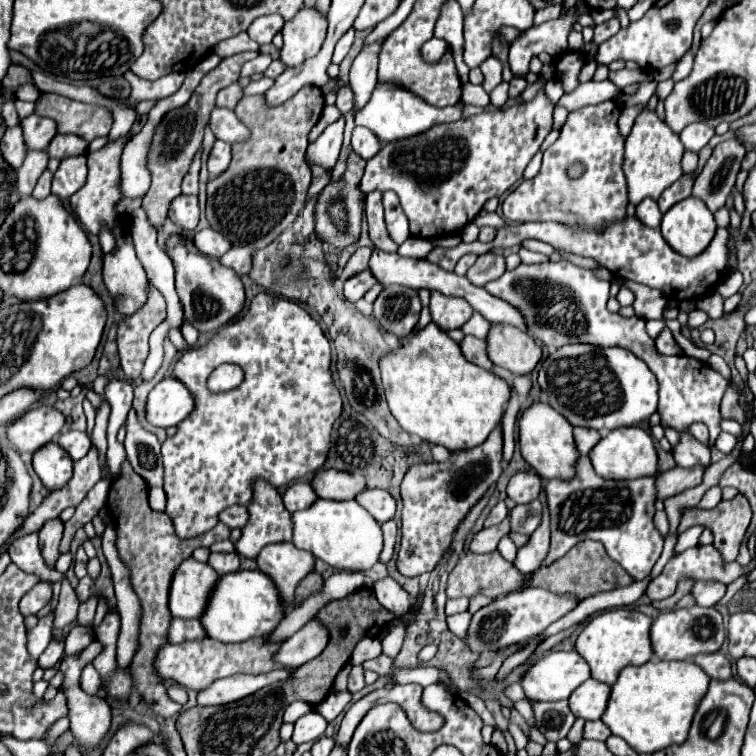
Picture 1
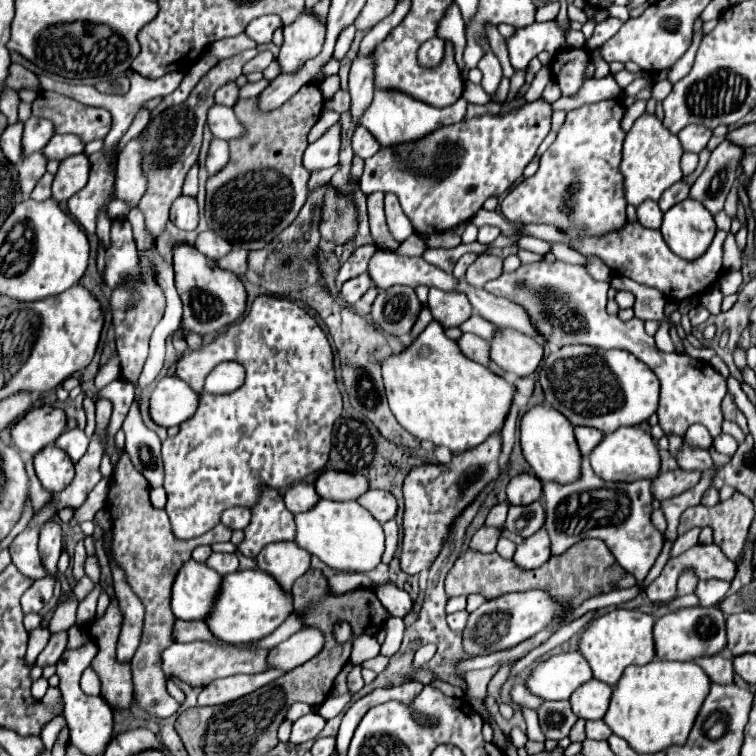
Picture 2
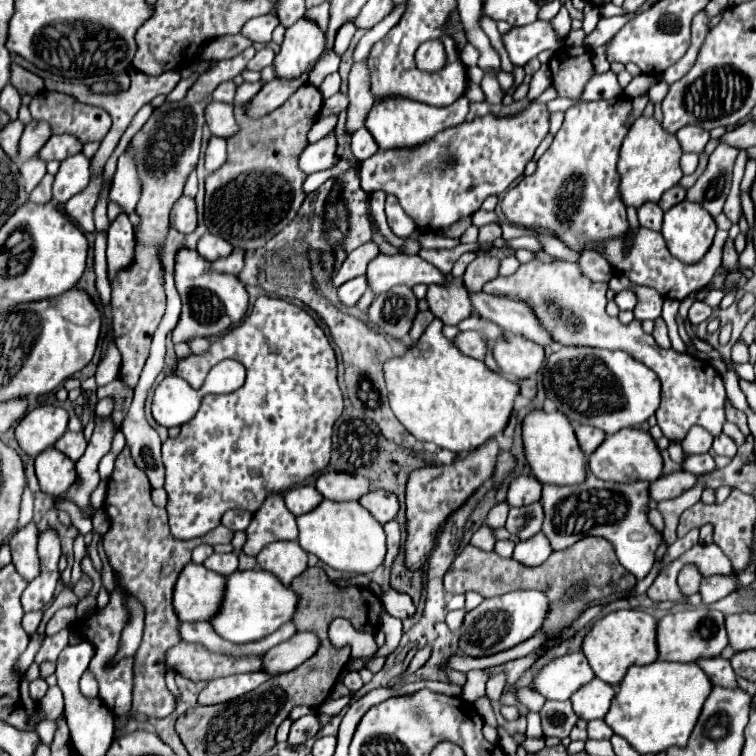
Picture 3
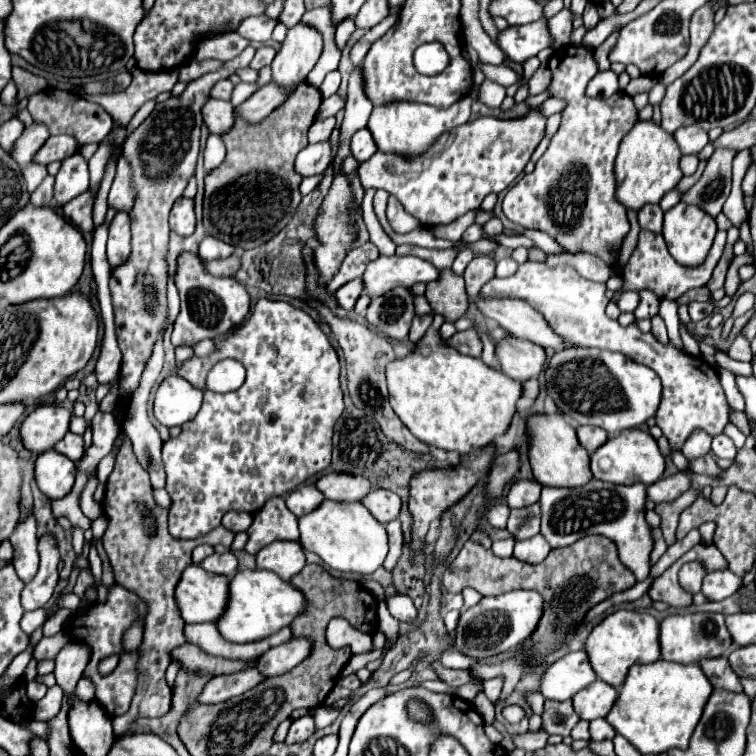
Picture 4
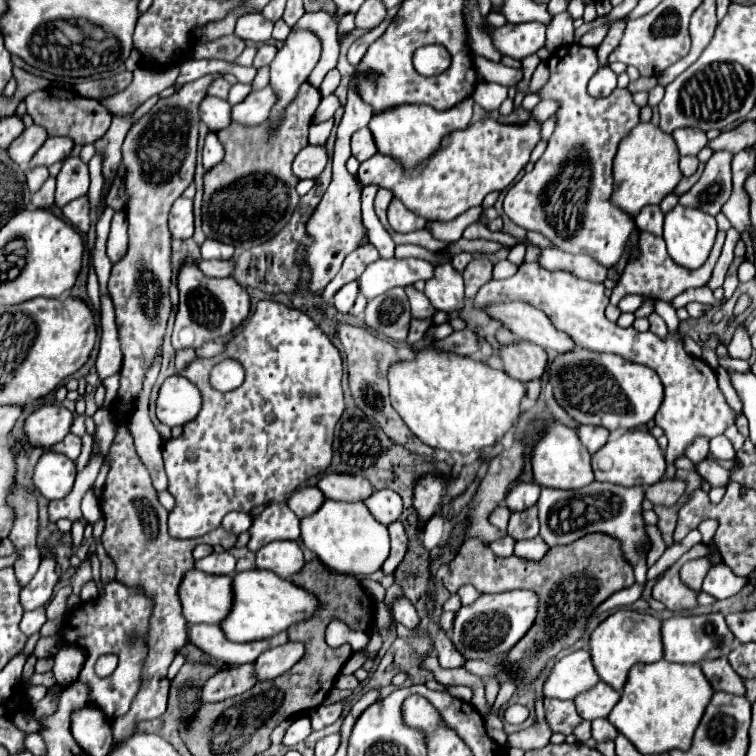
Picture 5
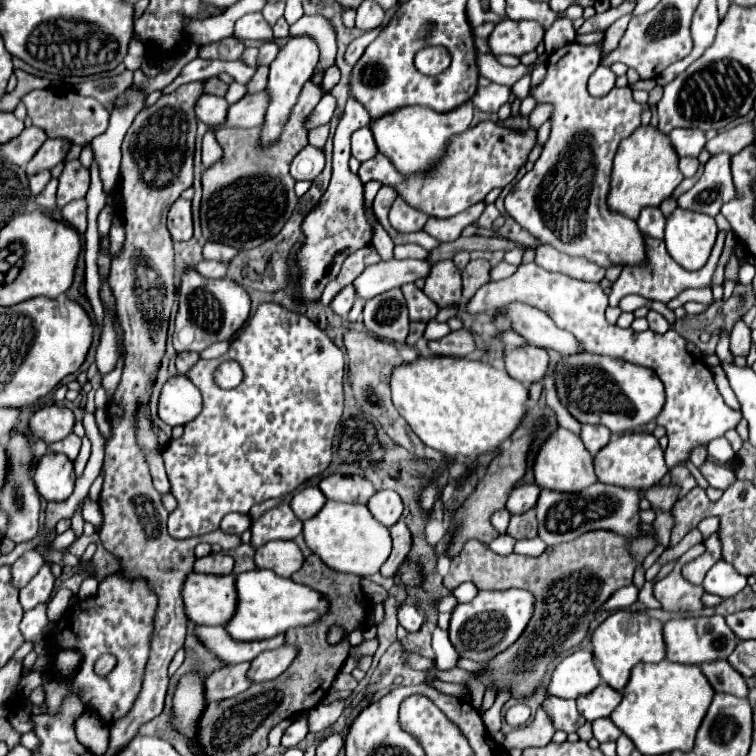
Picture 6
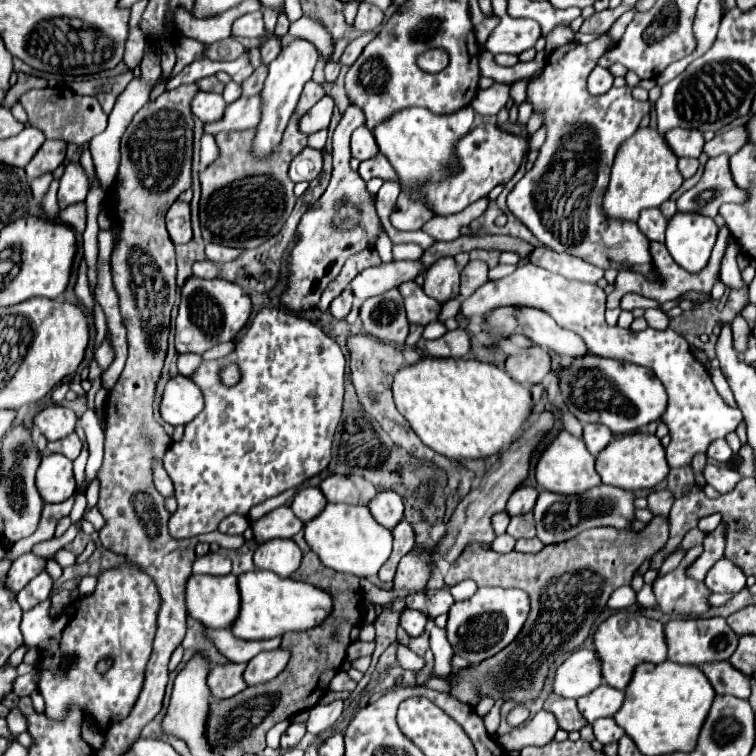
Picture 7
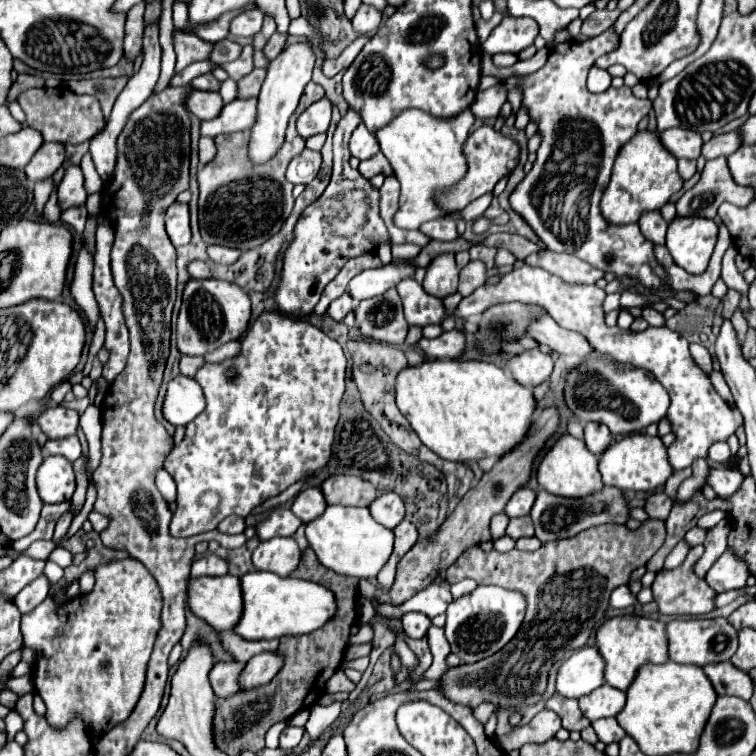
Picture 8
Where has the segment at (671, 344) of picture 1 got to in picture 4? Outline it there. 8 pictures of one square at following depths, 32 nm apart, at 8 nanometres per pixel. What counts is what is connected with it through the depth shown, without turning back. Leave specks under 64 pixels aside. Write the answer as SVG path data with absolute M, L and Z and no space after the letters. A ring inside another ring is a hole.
M654 316L652 318L652 334L656 336L658 342L662 344L668 344L668 334L666 334L666 326L664 326L664 320L660 316Z

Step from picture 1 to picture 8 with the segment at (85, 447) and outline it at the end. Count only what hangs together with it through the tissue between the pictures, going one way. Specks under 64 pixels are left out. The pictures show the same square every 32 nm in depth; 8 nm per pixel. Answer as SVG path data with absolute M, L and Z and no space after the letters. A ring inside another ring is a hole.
M68 436L62 440L48 440L44 446L44 452L46 454L62 454L70 462L74 462L82 454L82 446L80 446L78 436Z

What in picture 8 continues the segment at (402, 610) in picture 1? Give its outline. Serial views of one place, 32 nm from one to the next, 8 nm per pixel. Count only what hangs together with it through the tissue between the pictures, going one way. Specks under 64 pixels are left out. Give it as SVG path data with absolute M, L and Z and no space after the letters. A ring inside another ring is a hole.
M408 612L402 616L402 628L410 638L422 638L430 626L430 618L420 612Z

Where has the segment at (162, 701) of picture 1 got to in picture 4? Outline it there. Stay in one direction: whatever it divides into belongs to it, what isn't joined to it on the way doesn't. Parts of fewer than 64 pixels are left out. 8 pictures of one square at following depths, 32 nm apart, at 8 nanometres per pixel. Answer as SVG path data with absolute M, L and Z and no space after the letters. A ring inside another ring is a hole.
M122 434L124 444L116 456L116 466L106 482L106 496L102 502L104 514L108 518L108 530L102 536L104 550L110 558L110 564L116 574L116 584L132 590L140 600L148 606L144 640L138 648L138 684L130 710L124 716L114 720L116 736L124 734L136 718L158 718L170 712L172 706L172 690L168 688L164 674L170 664L168 652L180 644L184 644L184 620L176 612L176 602L172 592L176 590L176 580L180 580L180 572L188 564L192 564L192 550L198 544L224 544L230 546L234 540L234 532L218 526L206 536L196 540L176 540L170 536L166 528L166 508L160 508L152 496L152 484L148 480L148 472L136 464L136 456L132 456L132 448L128 438Z

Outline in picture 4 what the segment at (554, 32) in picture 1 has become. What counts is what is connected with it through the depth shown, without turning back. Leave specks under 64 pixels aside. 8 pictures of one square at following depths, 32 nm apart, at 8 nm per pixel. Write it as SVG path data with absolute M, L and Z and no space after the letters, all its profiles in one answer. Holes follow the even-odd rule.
M536 20L524 26L510 26L498 36L500 48L512 62L524 64L544 48L552 48L552 36L544 20Z

